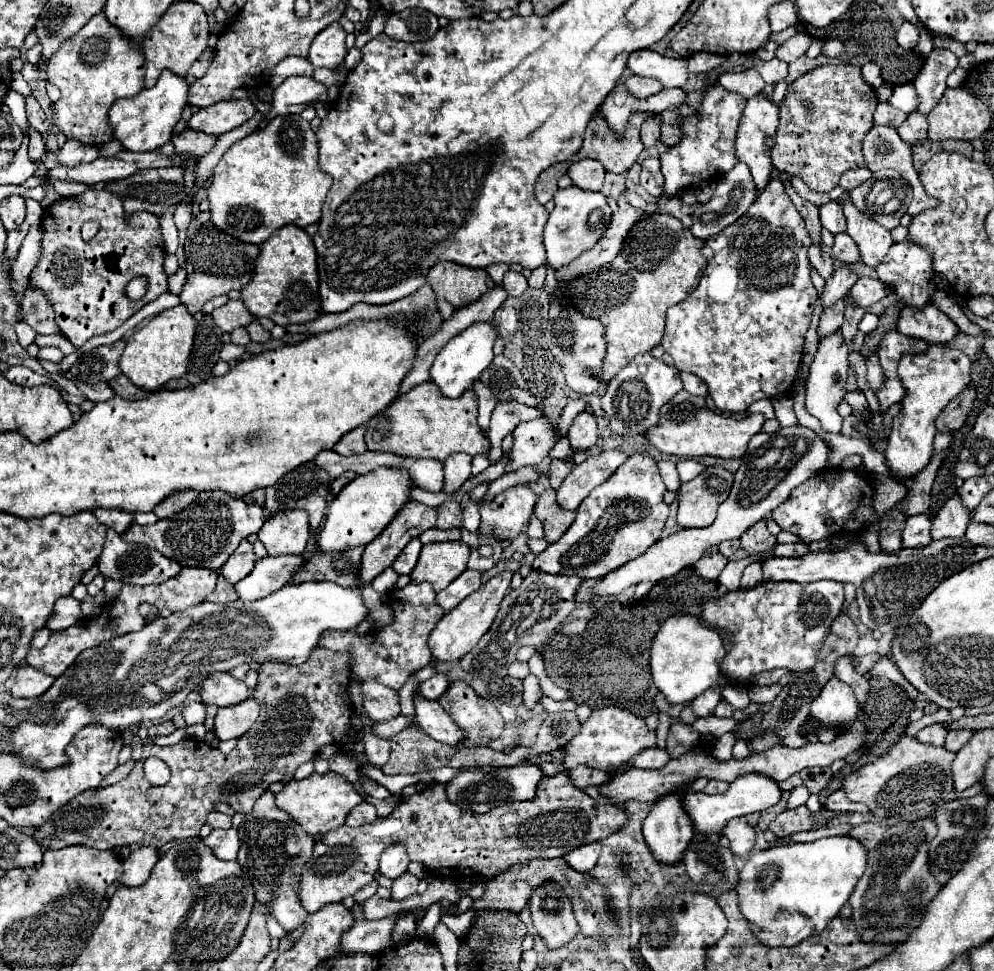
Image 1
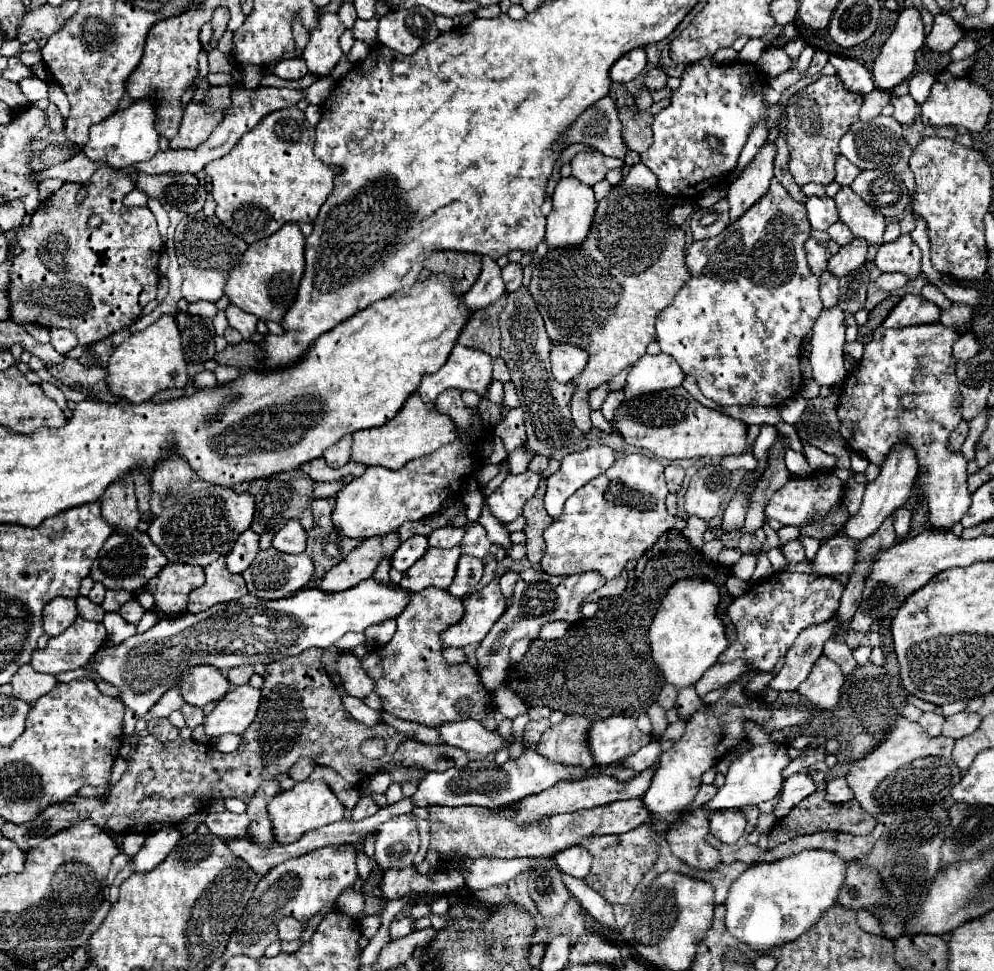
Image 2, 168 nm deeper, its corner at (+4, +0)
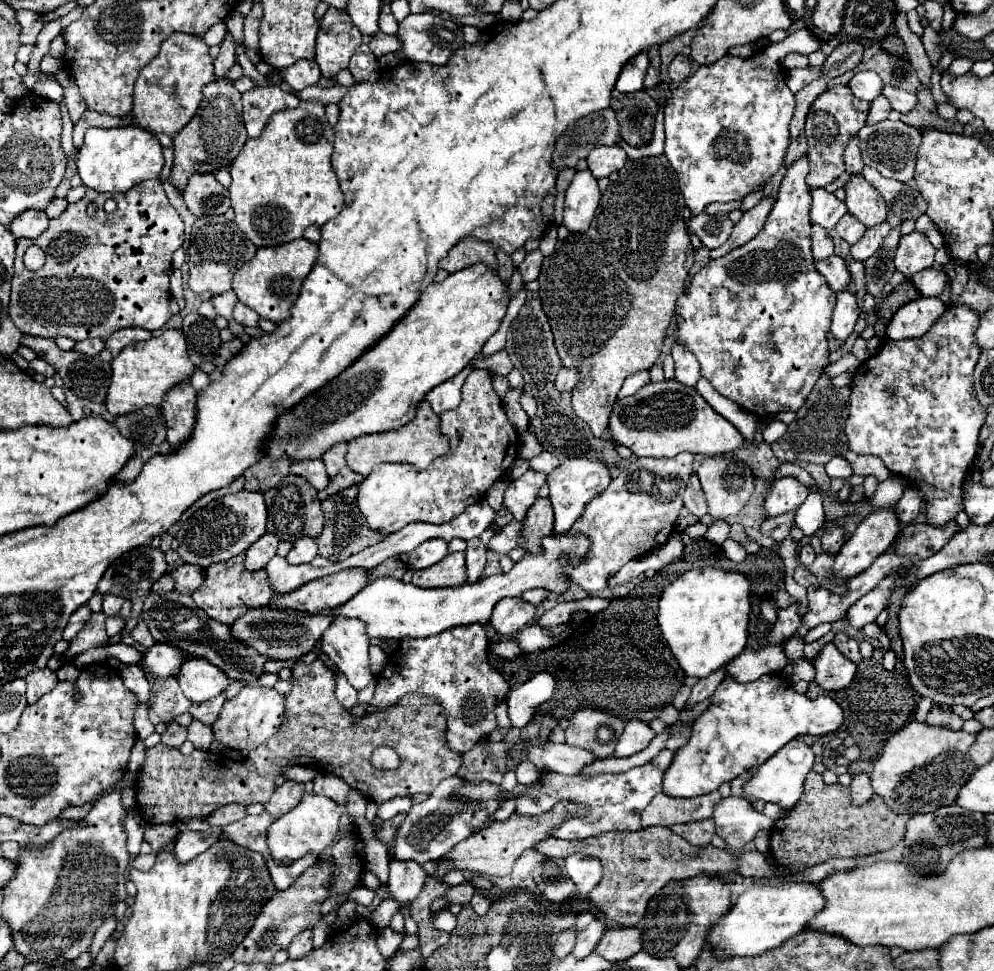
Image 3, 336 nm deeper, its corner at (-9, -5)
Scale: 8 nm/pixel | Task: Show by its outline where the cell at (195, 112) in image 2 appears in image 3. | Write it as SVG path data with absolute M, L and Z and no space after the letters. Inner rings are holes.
M214 80L204 90L204 98L194 118L174 136L174 168L168 182L182 194L192 174L214 174L220 166L230 166L246 142L240 92L230 80Z

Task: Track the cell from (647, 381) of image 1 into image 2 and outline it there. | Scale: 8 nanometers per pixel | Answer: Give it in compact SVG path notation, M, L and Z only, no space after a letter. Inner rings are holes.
M659 353L655 357L643 355L637 363L633 363L625 387L623 387L623 401L637 399L647 393L665 391L681 385L685 379L685 373L677 365L677 361L671 355Z

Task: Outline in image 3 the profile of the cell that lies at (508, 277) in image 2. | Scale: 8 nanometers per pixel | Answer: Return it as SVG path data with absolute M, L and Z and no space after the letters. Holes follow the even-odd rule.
M538 248L538 250L532 250L532 252L528 252L528 254L526 254L526 258L522 260L522 264L518 266L518 268L520 268L520 272L522 272L524 284L528 284L528 282L532 282L532 280L536 280L536 278L538 278L542 258L544 258L544 256L542 256L540 248Z

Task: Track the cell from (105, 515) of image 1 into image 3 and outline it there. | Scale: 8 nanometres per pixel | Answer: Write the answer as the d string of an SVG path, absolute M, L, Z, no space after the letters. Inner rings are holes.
M144 406L136 412L116 416L112 426L134 442L132 458L128 460L128 464L124 464L124 468L116 476L120 482L132 482L136 474L140 474L144 460L152 458L158 452L160 444L166 440L166 428L162 424L160 408Z

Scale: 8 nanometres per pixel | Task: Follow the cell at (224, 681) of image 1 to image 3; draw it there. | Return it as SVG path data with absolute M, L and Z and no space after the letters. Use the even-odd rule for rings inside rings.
M188 658L176 672L176 680L182 688L182 692L192 702L204 702L214 696L218 696L222 690L228 688L230 678L202 658Z

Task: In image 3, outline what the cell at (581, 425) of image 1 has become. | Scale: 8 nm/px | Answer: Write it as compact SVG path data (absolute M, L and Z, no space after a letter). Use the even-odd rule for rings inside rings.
M664 154L626 160L618 172L618 180L602 192L600 208L596 208L588 232L570 232L564 240L556 242L554 254L542 262L538 294L550 320L556 350L562 366L580 372L580 382L572 390L572 408L598 438L608 428L610 410L622 382L630 374L652 368L660 358L676 298L684 292L684 280L694 264L694 248L680 214L682 210L684 200L676 172L672 172Z

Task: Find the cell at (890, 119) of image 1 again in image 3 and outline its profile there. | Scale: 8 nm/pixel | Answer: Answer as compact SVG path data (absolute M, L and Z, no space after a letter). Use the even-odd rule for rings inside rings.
M878 96L876 100L870 102L870 110L868 110L868 120L866 120L866 124L878 124L878 122L886 120L888 114L890 114L890 110L892 110L890 102L888 102L884 96Z

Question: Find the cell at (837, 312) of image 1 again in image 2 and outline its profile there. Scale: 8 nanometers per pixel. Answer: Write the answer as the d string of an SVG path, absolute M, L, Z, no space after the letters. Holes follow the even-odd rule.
M829 271L823 273L821 277L821 301L823 307L835 307L839 297L839 279L833 277Z

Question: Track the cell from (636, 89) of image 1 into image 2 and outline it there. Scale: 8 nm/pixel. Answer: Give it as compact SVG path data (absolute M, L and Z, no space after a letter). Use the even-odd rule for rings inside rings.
M657 67L657 69L649 69L649 71L645 73L645 77L643 77L643 85L649 87L649 91L663 89L665 83L667 83L667 75L665 75L665 71L663 71L661 67Z

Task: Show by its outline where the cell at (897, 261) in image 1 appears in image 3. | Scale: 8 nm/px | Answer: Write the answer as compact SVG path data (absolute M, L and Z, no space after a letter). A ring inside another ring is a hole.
M914 230L906 236L902 236L898 250L896 250L896 268L906 278L914 276L916 272L930 268L934 262L934 246L930 244L928 236Z

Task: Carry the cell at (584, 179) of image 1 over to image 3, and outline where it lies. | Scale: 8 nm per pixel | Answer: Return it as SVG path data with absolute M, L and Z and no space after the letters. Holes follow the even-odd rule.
M596 146L588 154L588 168L596 178L604 178L620 170L626 162L626 152L620 146Z

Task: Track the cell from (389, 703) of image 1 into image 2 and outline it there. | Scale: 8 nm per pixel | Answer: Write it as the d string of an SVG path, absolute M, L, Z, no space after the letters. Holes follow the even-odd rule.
M351 651L341 653L341 657L337 661L337 671L339 671L343 687L347 689L349 695L353 695L357 699L365 699L367 695L371 695L375 691L375 681L359 667L359 659Z

